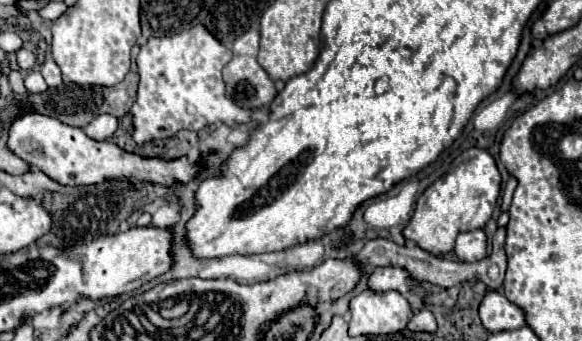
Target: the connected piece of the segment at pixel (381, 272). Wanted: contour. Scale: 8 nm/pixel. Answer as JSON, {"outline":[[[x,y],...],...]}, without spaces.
{"outline":[[[377,267],[373,273],[369,273],[369,279],[367,279],[367,287],[375,293],[383,293],[389,289],[407,293],[411,285],[413,281],[409,279],[409,273],[397,267]]]}

